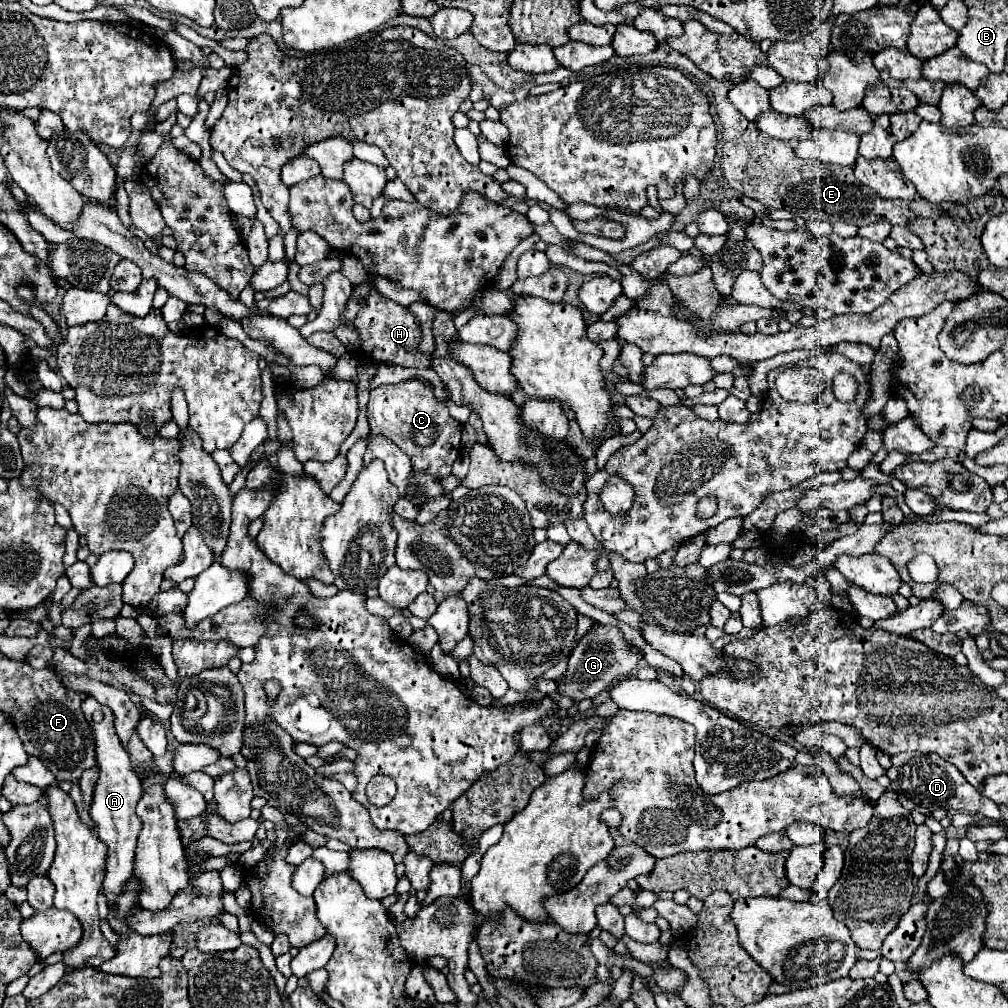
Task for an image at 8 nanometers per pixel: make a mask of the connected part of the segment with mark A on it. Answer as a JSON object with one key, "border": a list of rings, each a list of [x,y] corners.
{"border":[[[86,698],[82,704],[82,710],[86,718],[90,720],[90,726],[96,736],[96,760],[100,766],[100,778],[98,786],[94,790],[94,802],[90,808],[90,816],[96,824],[96,836],[108,846],[106,852],[106,878],[104,878],[104,894],[108,902],[114,902],[118,896],[118,890],[122,890],[124,882],[132,876],[134,868],[134,852],[136,852],[136,840],[142,830],[142,820],[136,816],[136,804],[142,796],[142,782],[138,774],[130,766],[128,752],[120,744],[120,738],[114,730],[114,718],[110,708],[96,702],[96,698]]]}

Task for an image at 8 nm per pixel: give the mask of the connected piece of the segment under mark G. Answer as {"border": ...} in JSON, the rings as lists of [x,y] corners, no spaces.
{"border":[[[598,624],[598,630],[590,630],[578,646],[574,646],[566,670],[566,682],[558,684],[558,692],[562,696],[570,696],[574,704],[586,698],[598,696],[602,690],[610,688],[610,682],[616,682],[618,678],[626,678],[626,674],[634,674],[642,658],[634,658],[632,654],[626,654],[626,646],[630,646],[624,638],[622,632],[616,628],[608,628]]]}

